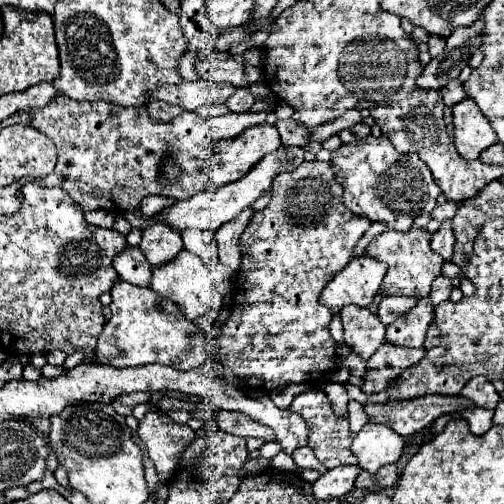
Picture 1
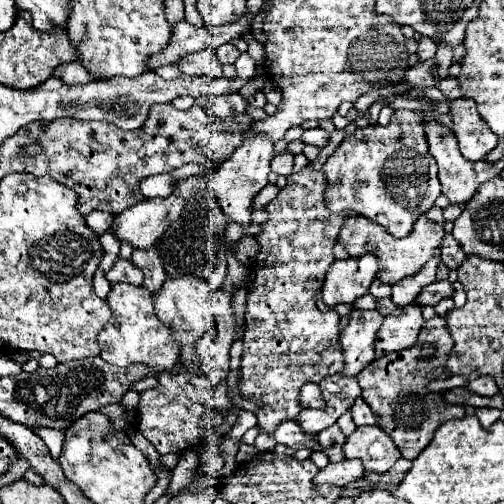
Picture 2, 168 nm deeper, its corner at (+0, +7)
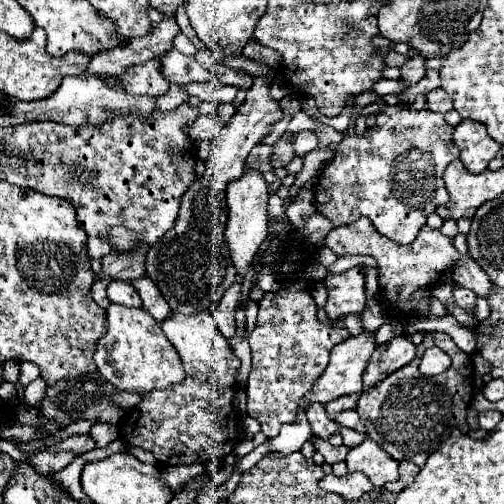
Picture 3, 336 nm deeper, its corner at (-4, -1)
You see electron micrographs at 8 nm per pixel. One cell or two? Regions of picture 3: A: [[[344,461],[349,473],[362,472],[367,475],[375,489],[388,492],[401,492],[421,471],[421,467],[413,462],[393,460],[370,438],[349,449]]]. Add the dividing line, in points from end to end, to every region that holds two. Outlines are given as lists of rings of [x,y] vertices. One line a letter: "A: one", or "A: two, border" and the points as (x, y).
A: two, border (400, 462), (397, 466), (398, 477), (395, 481), (388, 482), (383, 488)

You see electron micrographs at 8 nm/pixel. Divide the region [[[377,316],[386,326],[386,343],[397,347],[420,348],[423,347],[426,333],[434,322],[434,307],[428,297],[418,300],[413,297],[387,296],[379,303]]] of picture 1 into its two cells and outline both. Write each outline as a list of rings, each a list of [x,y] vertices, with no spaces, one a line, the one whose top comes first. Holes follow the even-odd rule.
[[[387,296],[379,303],[379,319],[383,325],[388,326],[397,321],[401,315],[404,315],[409,309],[417,306],[418,299],[405,296]]]
[[[429,298],[419,299],[417,306],[386,326],[386,343],[397,347],[423,347],[432,322],[434,322],[434,307],[429,302]]]

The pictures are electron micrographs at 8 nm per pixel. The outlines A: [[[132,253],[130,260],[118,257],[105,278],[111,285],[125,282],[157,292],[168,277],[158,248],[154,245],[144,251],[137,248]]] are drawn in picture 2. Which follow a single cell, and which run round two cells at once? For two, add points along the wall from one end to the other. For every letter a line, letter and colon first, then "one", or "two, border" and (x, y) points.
A: two, border (130, 258), (141, 271), (143, 276), (142, 284)

